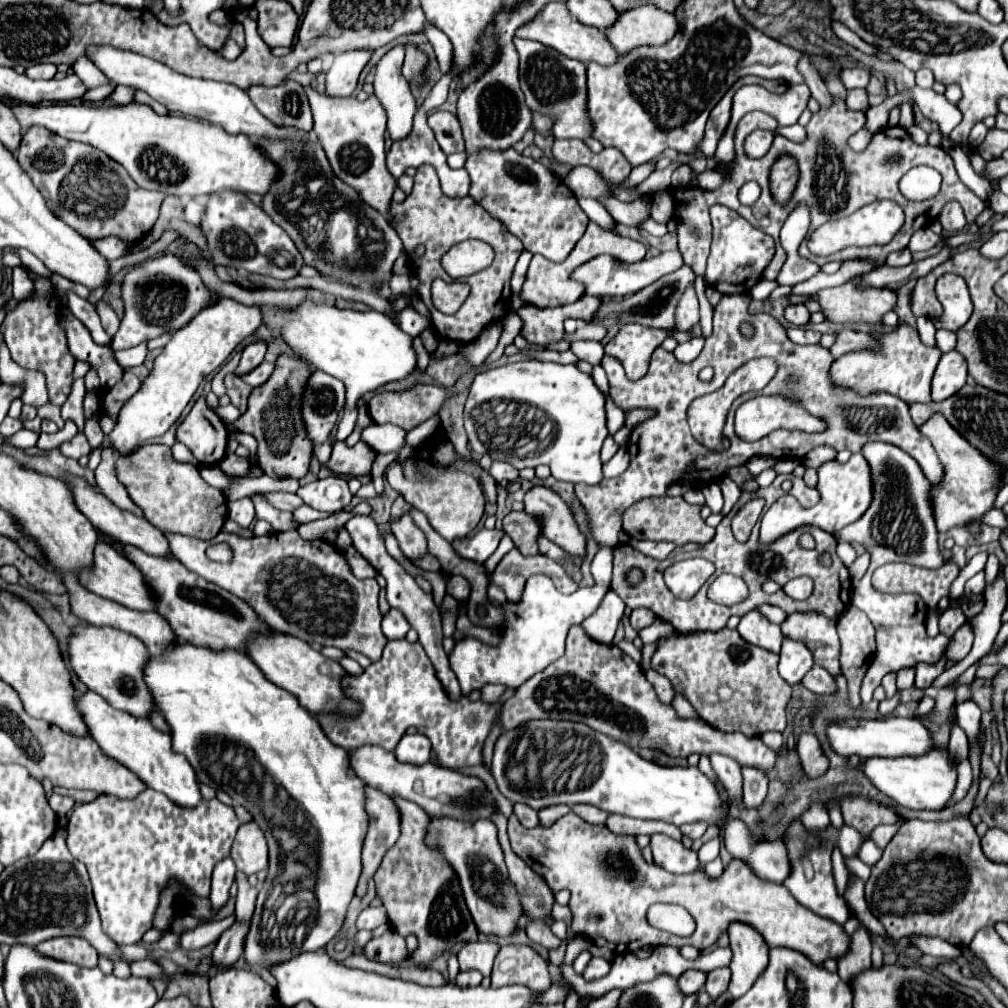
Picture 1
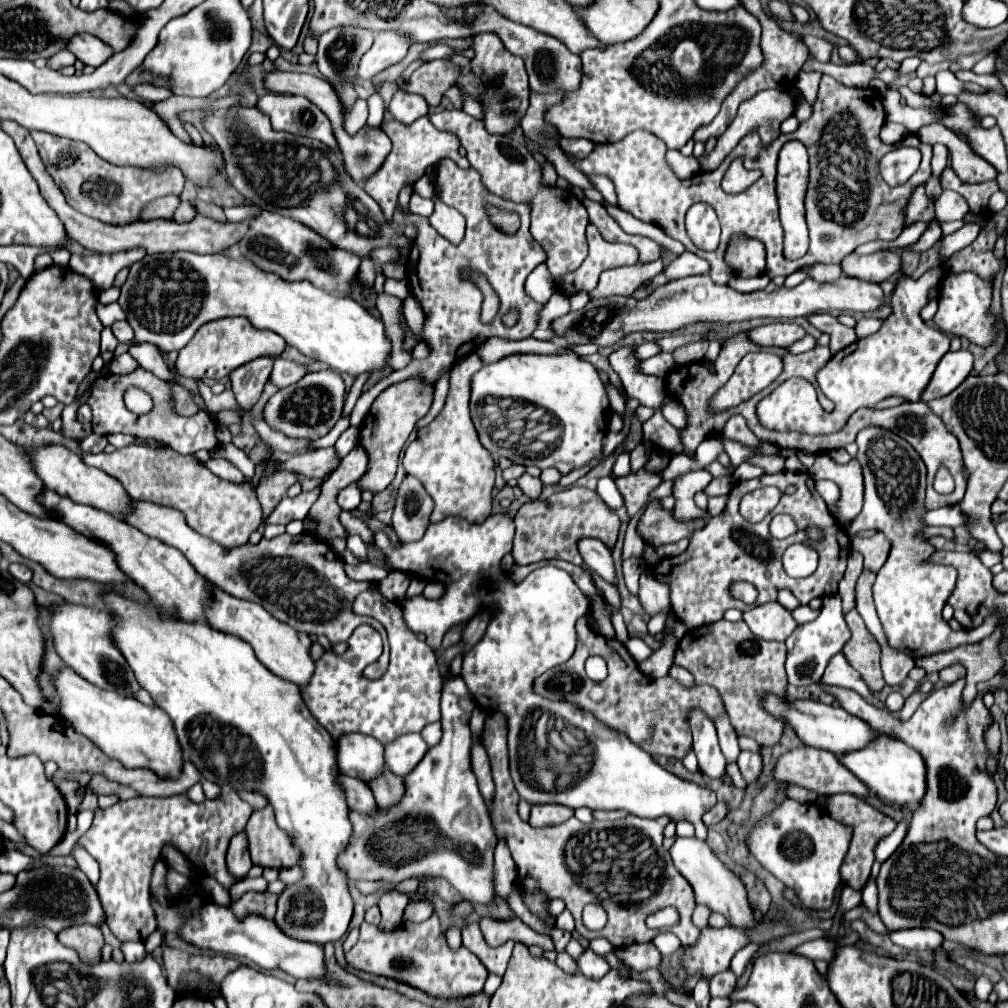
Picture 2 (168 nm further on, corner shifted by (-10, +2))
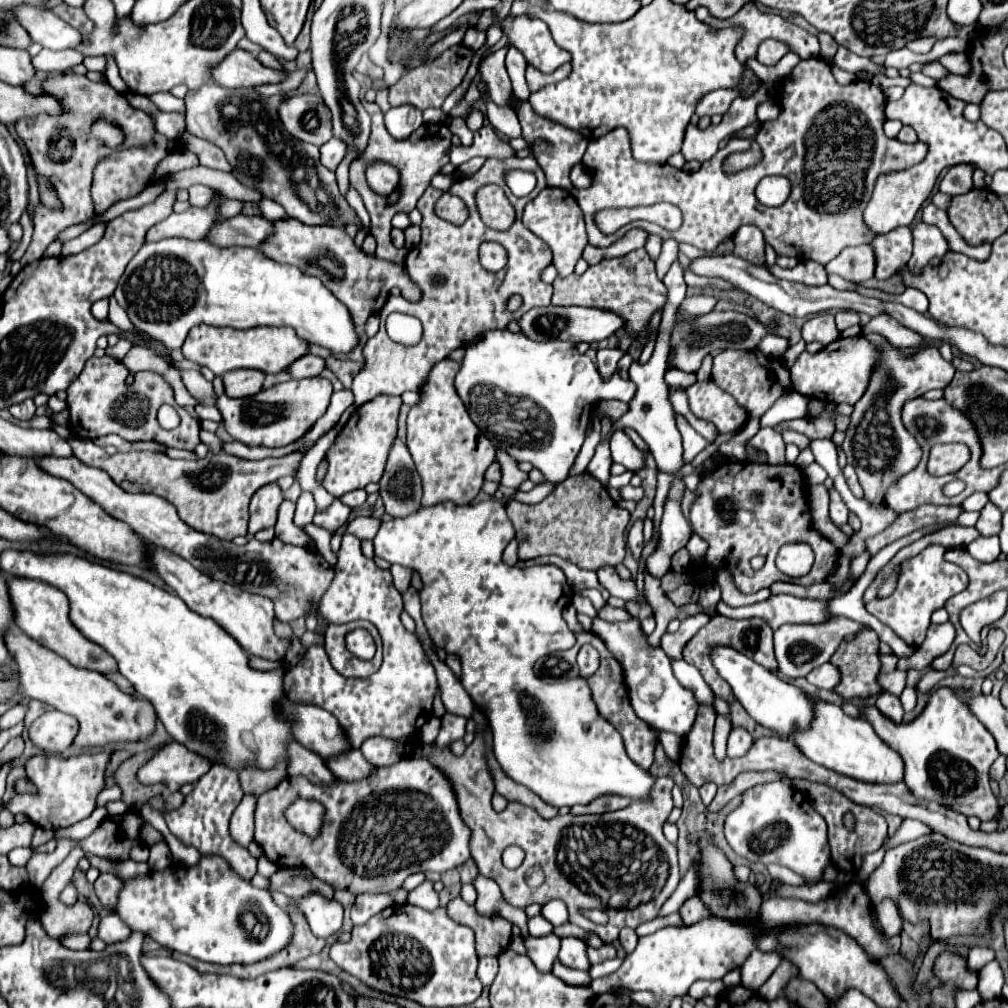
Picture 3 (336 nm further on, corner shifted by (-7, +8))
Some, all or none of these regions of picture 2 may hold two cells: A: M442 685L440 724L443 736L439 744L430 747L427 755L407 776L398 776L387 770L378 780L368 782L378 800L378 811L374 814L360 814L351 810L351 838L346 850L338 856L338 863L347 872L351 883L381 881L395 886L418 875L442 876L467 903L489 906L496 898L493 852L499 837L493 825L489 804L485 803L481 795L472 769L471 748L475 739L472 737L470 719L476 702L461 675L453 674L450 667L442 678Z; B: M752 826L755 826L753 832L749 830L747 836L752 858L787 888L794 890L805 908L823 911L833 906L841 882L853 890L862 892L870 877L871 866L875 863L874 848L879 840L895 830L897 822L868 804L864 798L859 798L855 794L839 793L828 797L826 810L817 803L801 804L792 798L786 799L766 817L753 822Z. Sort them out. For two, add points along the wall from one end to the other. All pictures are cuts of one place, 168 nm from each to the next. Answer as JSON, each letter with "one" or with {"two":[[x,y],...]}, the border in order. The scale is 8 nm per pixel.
{"A":{"two":[[404,777],[405,794],[401,802],[389,810],[378,807]]},"B":{"two":[[827,810],[832,817],[852,830],[846,856],[839,871],[842,881]]}}

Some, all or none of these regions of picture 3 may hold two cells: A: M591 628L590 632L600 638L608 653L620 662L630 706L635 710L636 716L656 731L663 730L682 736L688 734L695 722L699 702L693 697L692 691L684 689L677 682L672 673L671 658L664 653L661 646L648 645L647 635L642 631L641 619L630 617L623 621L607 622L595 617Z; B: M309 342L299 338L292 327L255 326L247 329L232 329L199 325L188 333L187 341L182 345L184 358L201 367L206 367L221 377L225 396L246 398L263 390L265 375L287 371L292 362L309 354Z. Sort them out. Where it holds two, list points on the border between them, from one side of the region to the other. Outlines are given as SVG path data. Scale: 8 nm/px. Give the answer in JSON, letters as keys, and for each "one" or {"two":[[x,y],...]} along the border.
{"A":"one","B":{"two":[[265,374],[253,369],[238,368],[224,373],[221,377]]}}

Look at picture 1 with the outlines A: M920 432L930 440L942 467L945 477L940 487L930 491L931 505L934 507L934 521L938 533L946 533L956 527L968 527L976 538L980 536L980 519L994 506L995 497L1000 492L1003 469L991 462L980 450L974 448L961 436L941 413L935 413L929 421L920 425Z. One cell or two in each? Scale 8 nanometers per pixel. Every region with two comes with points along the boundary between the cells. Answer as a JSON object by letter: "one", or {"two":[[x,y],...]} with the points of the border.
{"A":"one"}

